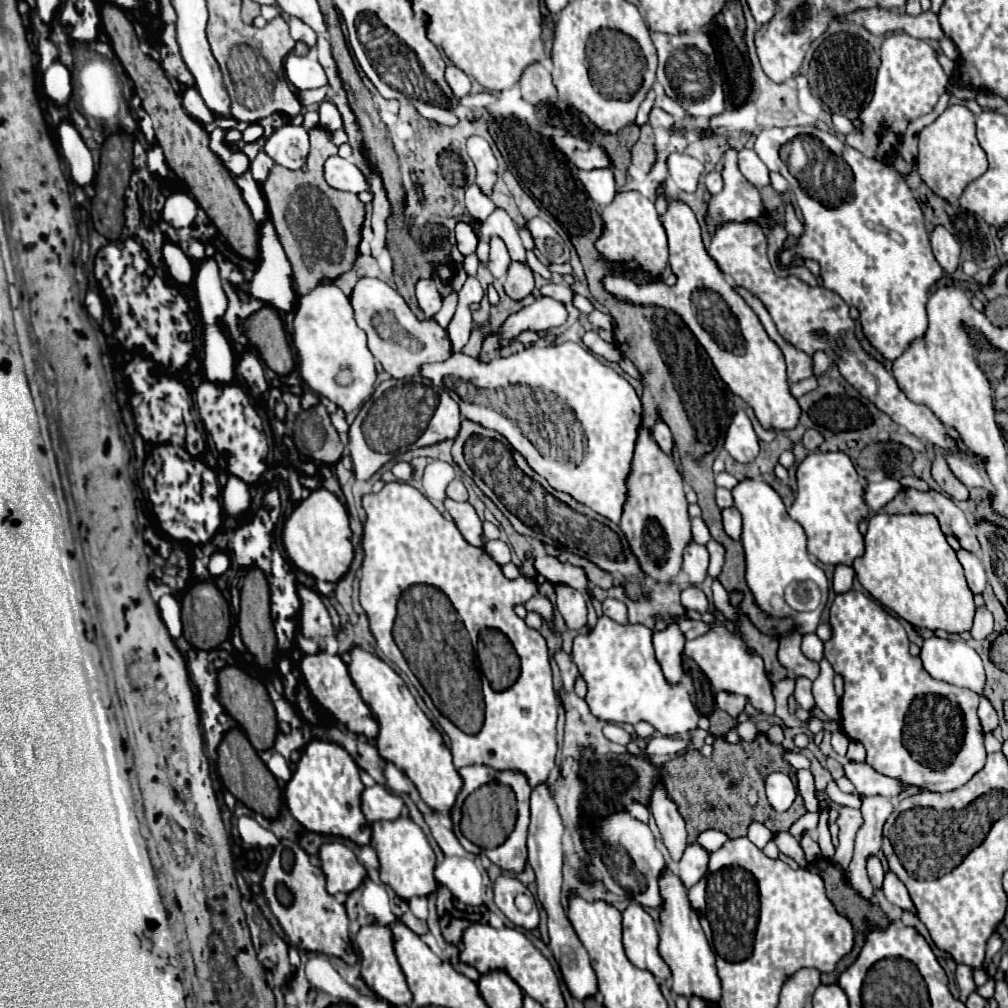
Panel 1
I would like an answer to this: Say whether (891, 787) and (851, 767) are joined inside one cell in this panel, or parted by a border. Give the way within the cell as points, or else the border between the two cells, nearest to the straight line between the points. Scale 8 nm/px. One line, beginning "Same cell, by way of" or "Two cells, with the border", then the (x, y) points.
Same cell, by way of (871, 778)

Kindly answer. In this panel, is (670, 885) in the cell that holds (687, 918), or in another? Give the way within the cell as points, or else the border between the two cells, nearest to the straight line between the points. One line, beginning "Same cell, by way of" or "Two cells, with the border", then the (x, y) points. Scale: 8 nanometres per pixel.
Same cell, by way of (681, 902)

